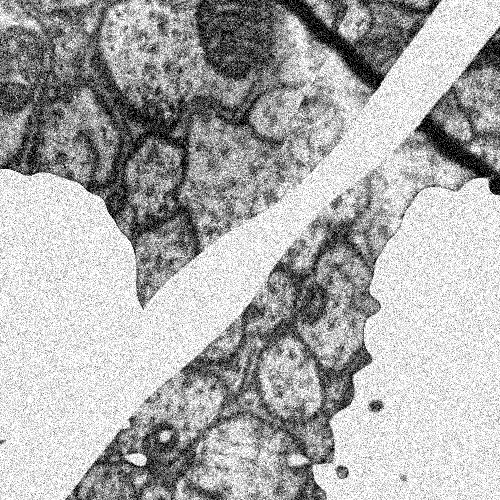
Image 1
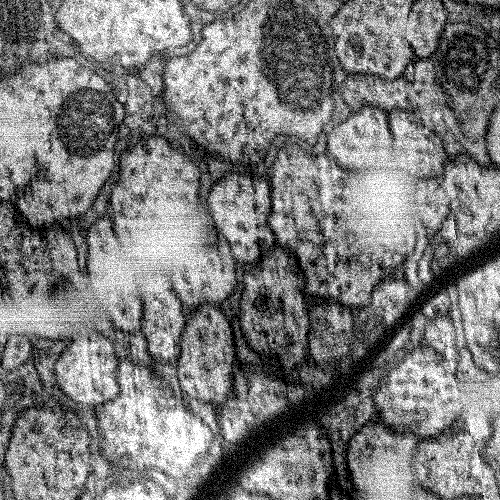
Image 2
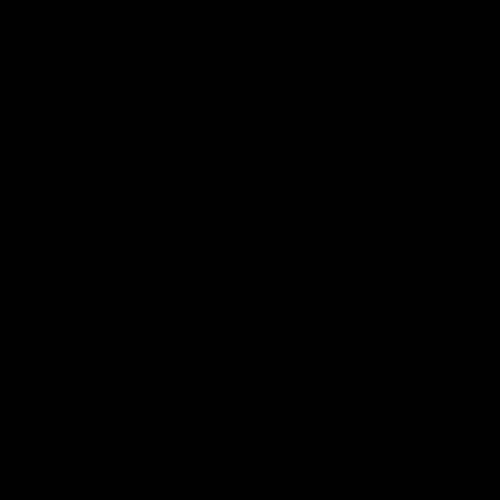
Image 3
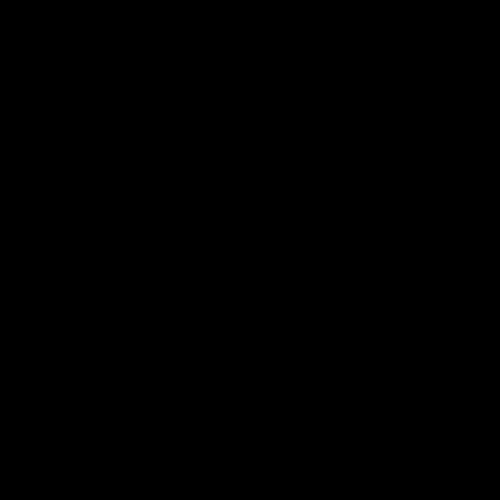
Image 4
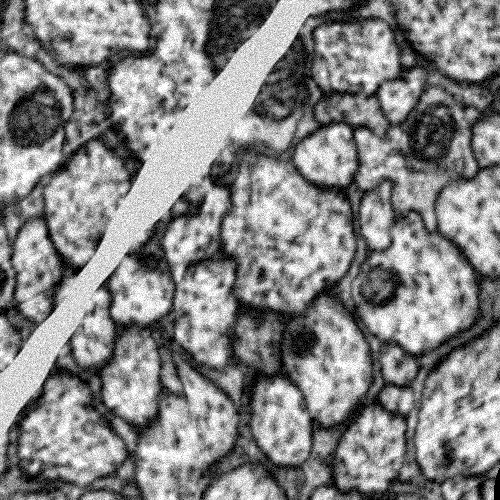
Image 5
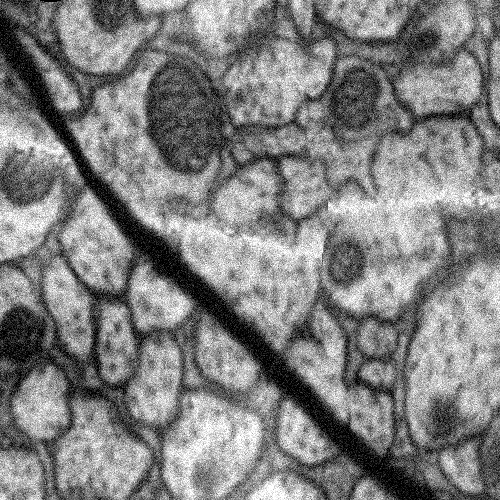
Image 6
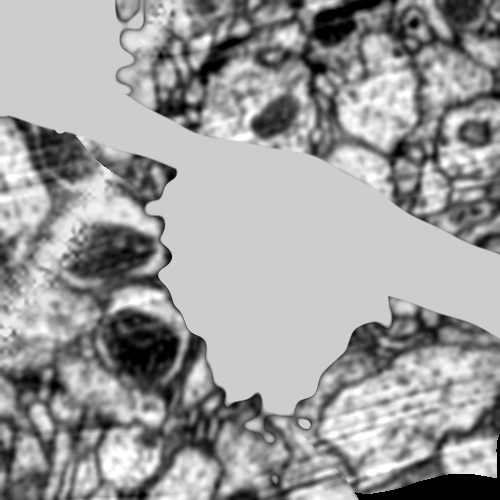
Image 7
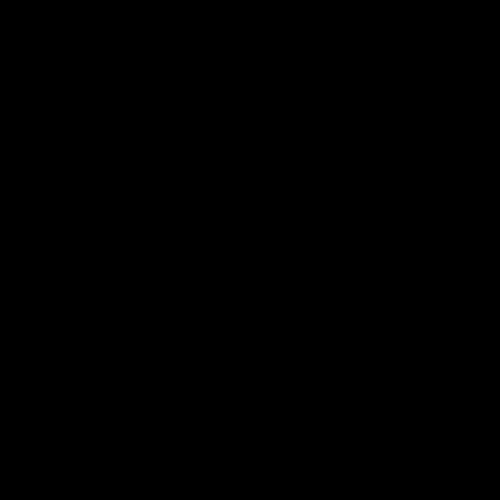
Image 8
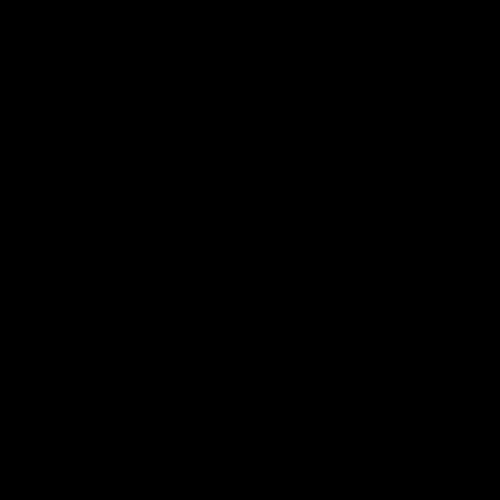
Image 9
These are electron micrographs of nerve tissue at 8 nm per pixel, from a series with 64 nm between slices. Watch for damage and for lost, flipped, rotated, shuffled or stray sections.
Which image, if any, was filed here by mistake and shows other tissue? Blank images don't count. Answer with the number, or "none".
7

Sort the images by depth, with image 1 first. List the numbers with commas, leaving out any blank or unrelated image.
1, 2, 6, 5

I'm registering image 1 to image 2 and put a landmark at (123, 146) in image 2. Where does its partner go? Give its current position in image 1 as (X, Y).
(49, 99)

